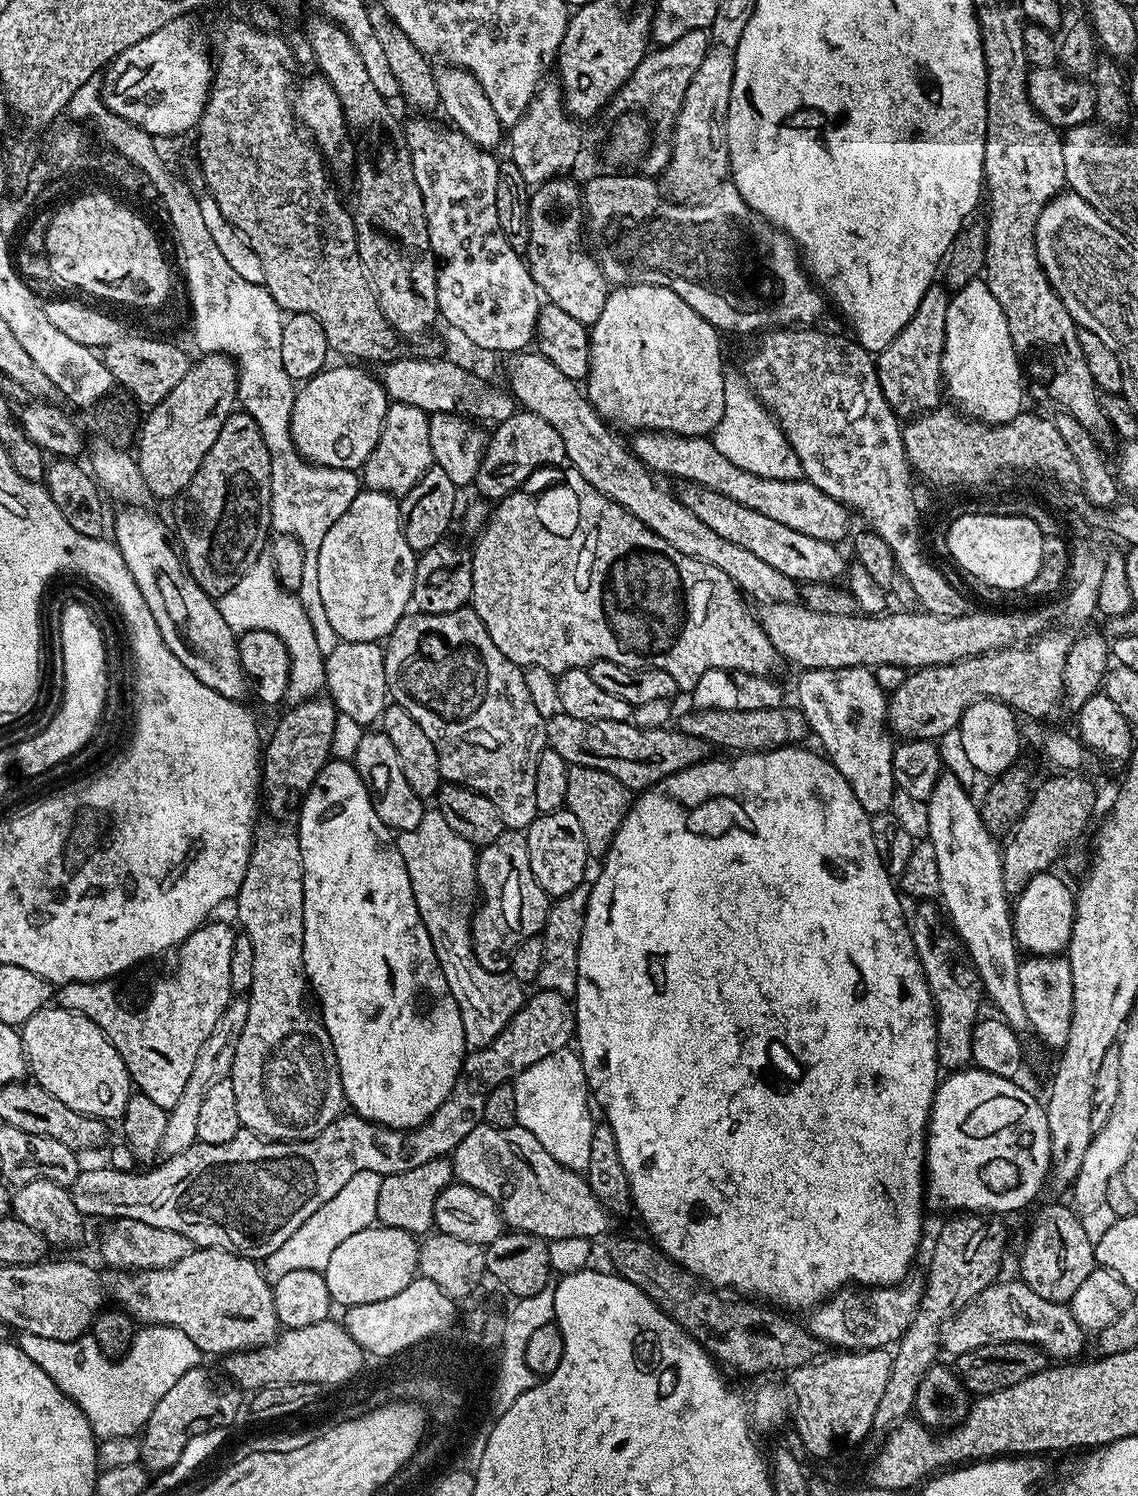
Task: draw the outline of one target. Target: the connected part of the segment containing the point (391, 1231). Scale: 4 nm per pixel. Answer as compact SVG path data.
M377 1225L350 1235L330 1254L324 1281L333 1303L341 1308L380 1302L404 1290L417 1277L419 1241L411 1232Z

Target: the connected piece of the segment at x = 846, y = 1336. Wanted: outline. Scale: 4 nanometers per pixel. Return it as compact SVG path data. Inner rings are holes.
M910 1274L898 1284L892 1284L888 1288L874 1288L871 1286L849 1286L840 1288L835 1294L828 1297L822 1304L816 1305L807 1313L807 1332L814 1338L818 1338L825 1346L831 1346L836 1350L867 1350L869 1348L887 1349L895 1345L906 1334L914 1314L920 1309L920 1299L924 1297L923 1279Z

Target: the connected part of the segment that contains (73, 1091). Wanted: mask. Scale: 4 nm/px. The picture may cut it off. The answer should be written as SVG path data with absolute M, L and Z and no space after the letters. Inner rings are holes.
M47 1006L38 1009L29 1020L25 1021L19 1029L20 1041L24 1047L24 1058L28 1061L28 1072L31 1079L37 1084L41 1084L46 1090L50 1090L50 1094L54 1094L54 1098L59 1098L61 1102L66 1102L66 1106L70 1106L70 1110L78 1110L78 1114L86 1114L93 1116L105 1122L113 1122L112 1120L119 1121L123 1117L126 1110L126 1102L134 1095L134 1085L132 1082L132 1075L126 1070L126 1066L122 1062L122 1058L118 1054L118 1050L106 1038L106 1034L94 1022L90 1022L90 1018L86 1018L77 1012L71 1012L59 1006Z

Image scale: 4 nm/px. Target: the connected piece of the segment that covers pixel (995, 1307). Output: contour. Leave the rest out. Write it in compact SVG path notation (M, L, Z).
M1013 1278L1003 1284L997 1282L982 1290L956 1316L945 1320L940 1331L940 1346L952 1358L978 1350L982 1346L1002 1342L1022 1342L1042 1349L1044 1355L1060 1362L1068 1362L1084 1348L1086 1333L1074 1318L1068 1304L1055 1304L1030 1290L1023 1280Z

